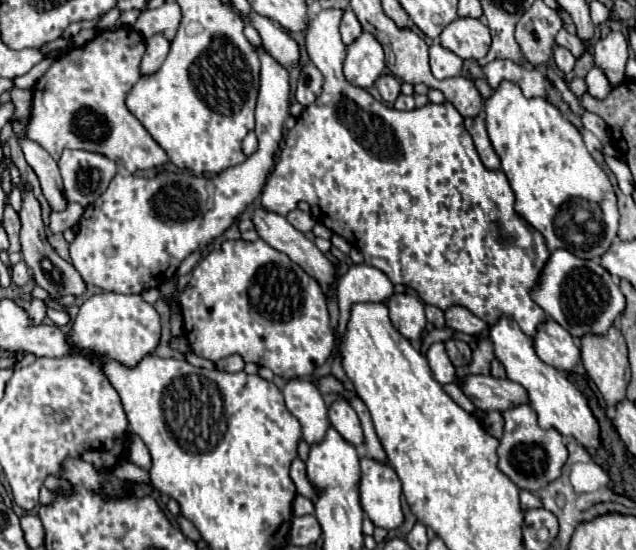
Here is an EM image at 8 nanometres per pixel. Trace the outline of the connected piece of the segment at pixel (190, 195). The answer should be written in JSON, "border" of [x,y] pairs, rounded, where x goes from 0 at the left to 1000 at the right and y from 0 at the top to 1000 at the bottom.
{"border":[[[414,84],[404,87],[410,109],[410,156],[401,200],[401,244],[407,251],[407,273],[392,284],[376,302],[357,305],[341,324],[307,324],[275,313],[250,313],[244,324],[222,324],[209,316],[181,316],[165,353],[159,353],[124,400],[124,422],[112,444],[112,480],[131,502],[137,516],[156,520],[159,527],[178,527],[190,535],[222,535],[225,527],[247,524],[275,502],[281,480],[297,465],[297,458],[313,455],[335,433],[347,429],[366,400],[395,371],[417,335],[423,309],[429,305],[429,284],[445,247],[445,222],[454,211],[454,131],[445,116],[432,113]]]}

